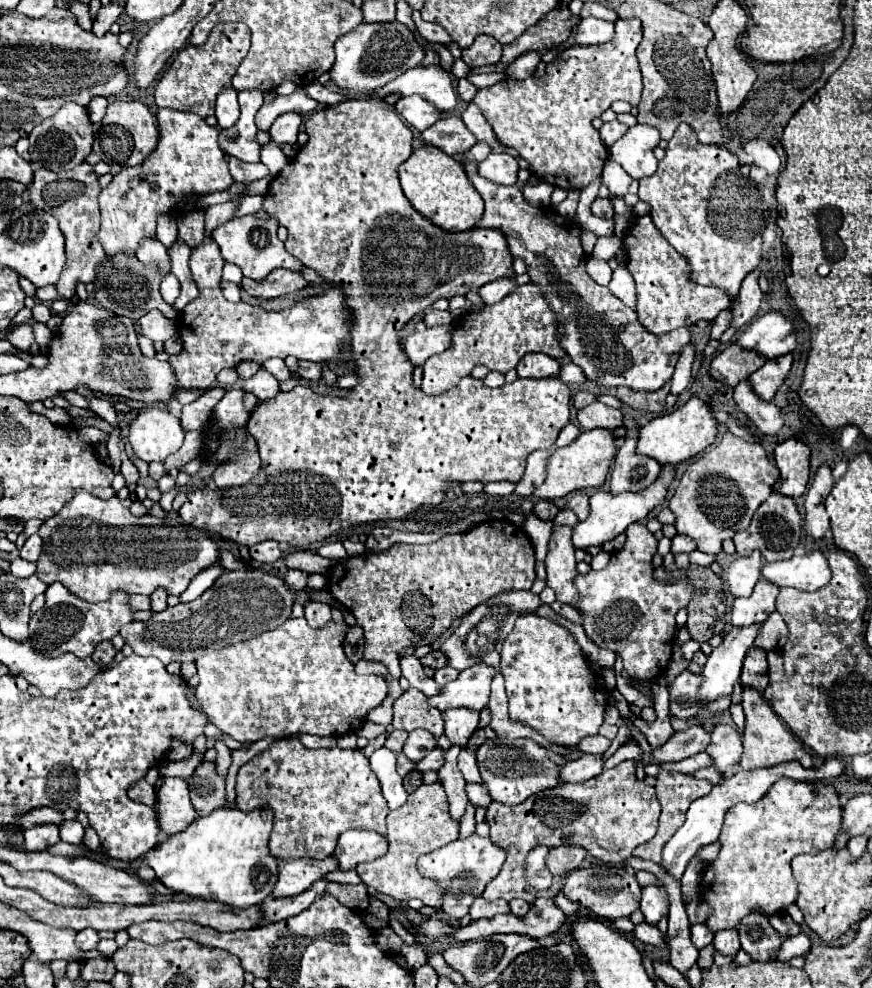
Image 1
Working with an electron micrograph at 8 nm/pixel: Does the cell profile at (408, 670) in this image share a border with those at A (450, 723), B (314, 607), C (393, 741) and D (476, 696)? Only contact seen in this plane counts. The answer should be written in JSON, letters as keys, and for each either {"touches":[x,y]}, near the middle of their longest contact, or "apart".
{"A":"apart","B":"apart","C":"apart","D":{"touches":[434,694]}}

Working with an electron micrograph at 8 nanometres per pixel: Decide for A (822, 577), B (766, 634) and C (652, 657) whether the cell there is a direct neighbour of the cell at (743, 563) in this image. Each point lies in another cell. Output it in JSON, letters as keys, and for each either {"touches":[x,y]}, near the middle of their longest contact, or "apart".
{"A":{"touches":[761,571]},"B":"apart","C":"apart"}

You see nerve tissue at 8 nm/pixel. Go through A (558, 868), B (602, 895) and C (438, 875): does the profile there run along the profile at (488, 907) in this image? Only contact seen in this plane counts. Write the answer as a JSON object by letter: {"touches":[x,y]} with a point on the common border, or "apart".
{"A":"apart","B":"apart","C":{"touches":[472,902]}}

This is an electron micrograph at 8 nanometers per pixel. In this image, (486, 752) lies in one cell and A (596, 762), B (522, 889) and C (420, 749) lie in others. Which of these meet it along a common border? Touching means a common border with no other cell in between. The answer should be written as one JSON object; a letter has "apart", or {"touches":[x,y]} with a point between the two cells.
{"A":{"touches":[558,774]},"B":{"touches":[526,798]},"C":"apart"}

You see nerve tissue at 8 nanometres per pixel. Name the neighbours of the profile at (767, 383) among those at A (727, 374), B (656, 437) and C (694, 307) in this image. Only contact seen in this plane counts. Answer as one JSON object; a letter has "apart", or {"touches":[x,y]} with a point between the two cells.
{"A":{"touches":[756,370]},"B":"apart","C":"apart"}

